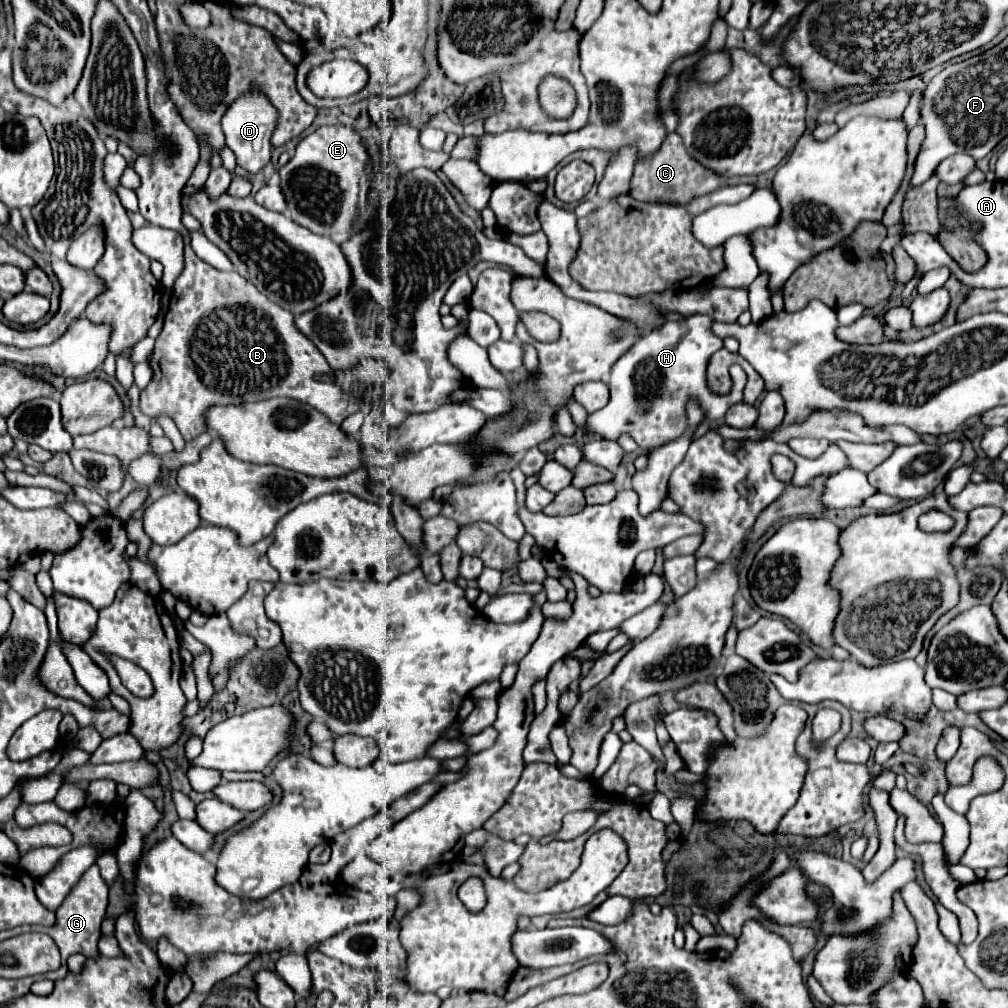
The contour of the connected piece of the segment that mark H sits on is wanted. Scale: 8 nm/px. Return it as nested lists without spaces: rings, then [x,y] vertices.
[[[692,315],[684,321],[668,321],[636,341],[634,347],[614,363],[608,381],[610,401],[600,411],[588,415],[588,429],[606,439],[618,439],[620,433],[630,433],[640,449],[652,449],[682,435],[688,397],[698,397],[700,405],[708,411],[708,421],[722,419],[730,405],[742,401],[747,376],[739,365],[733,365],[730,375],[734,385],[730,393],[716,395],[710,391],[706,367],[712,353],[722,347],[722,339],[710,331],[710,323],[712,319],[708,315]]]

